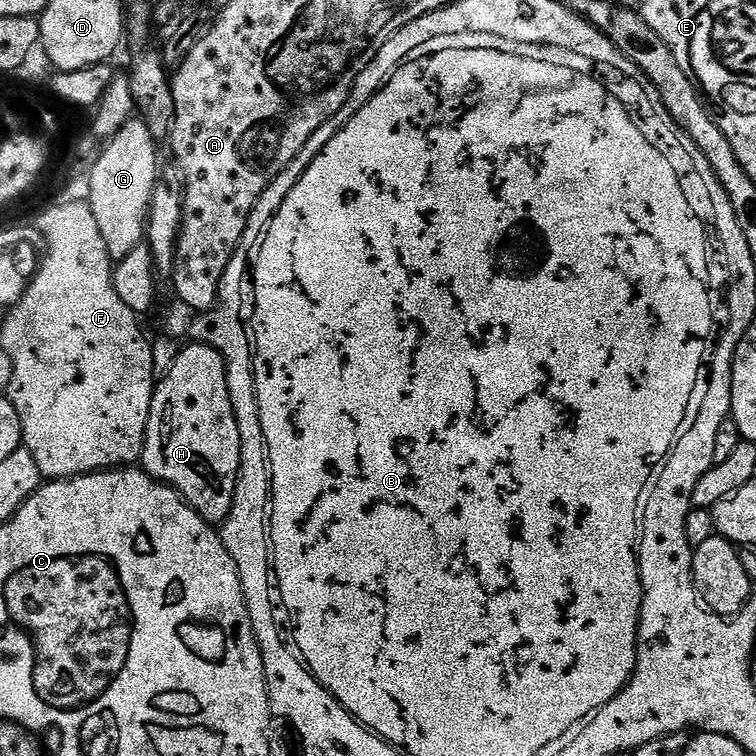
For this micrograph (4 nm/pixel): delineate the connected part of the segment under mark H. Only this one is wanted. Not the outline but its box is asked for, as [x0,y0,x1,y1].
[143,344,240,526]

